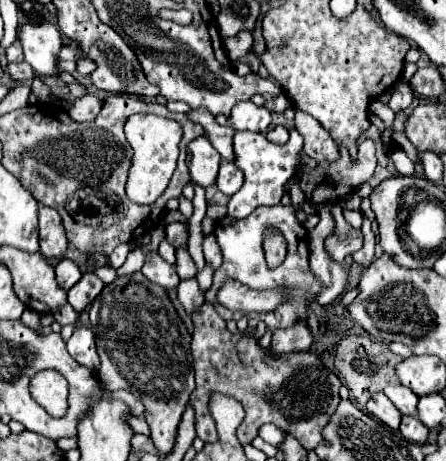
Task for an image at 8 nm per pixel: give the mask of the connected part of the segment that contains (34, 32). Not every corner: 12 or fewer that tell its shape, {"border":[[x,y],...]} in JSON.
{"border":[[17,26],[25,62],[39,76],[55,76],[63,46],[57,26]]}

